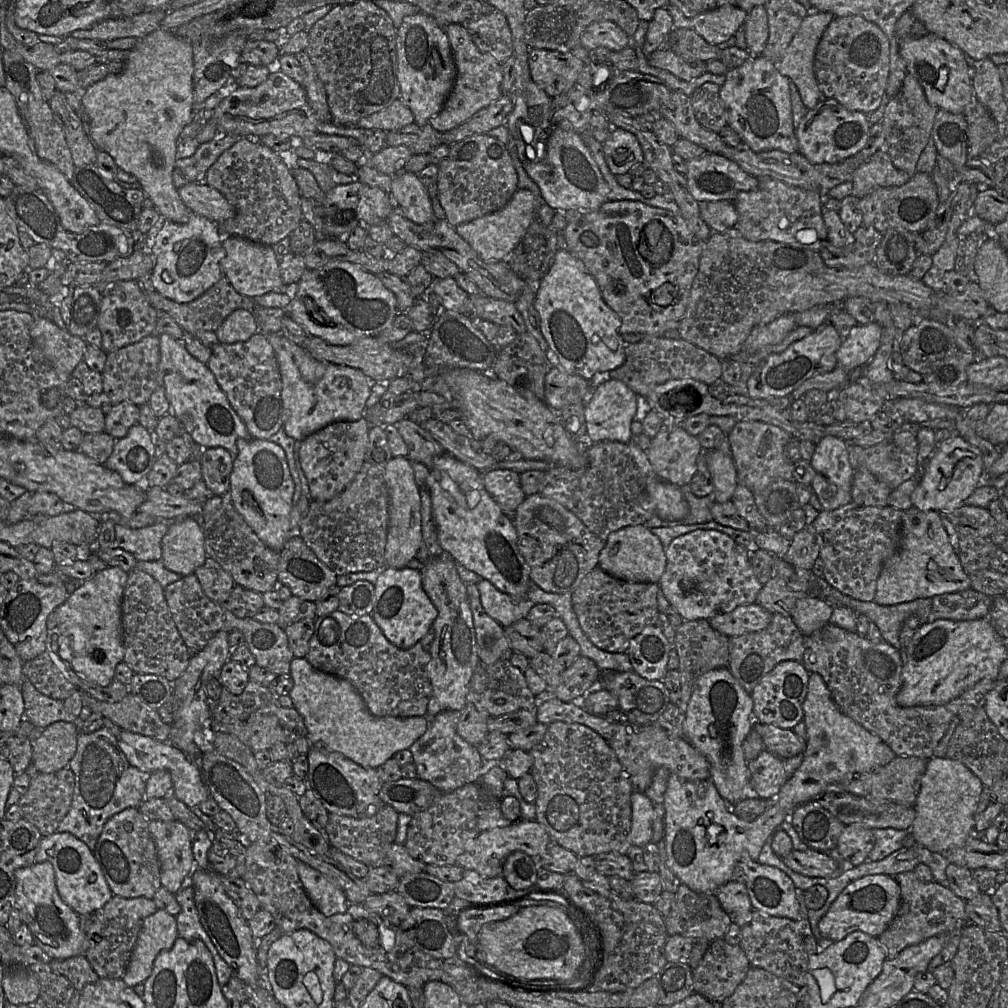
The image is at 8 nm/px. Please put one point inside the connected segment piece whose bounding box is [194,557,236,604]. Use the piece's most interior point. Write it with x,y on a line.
217,584

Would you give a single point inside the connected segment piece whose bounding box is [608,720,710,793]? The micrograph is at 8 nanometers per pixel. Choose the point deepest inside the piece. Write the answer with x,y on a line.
641,749

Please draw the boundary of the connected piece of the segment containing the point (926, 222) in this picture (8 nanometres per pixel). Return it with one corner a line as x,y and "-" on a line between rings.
915,173
904,185
880,188
859,199
863,225
880,233
896,228
921,234
937,221
938,207
937,189
928,173

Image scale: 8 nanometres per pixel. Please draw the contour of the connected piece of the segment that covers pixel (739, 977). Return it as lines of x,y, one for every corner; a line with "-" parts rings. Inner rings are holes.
723,938
715,939
693,969
694,992
720,1004
743,982
750,967
739,945
727,943

